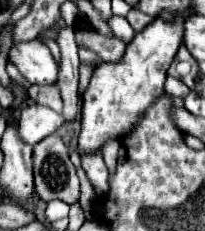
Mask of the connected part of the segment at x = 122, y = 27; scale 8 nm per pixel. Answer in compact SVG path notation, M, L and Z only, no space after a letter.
M110 16L110 24L108 24L112 30L114 30L114 34L122 40L122 42L130 42L132 38L134 38L134 30L132 30L132 26L128 24L128 20L126 18L122 18L122 16Z

